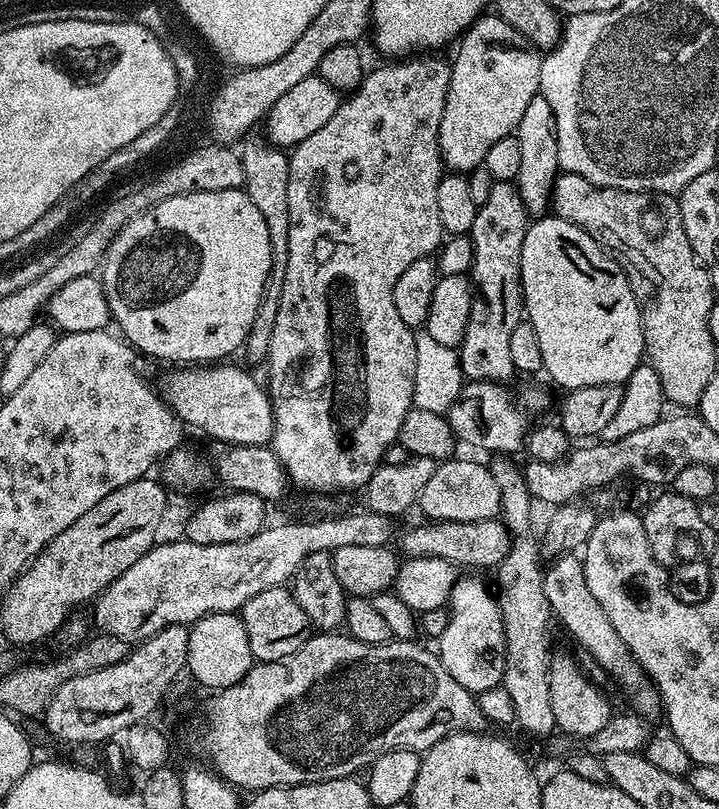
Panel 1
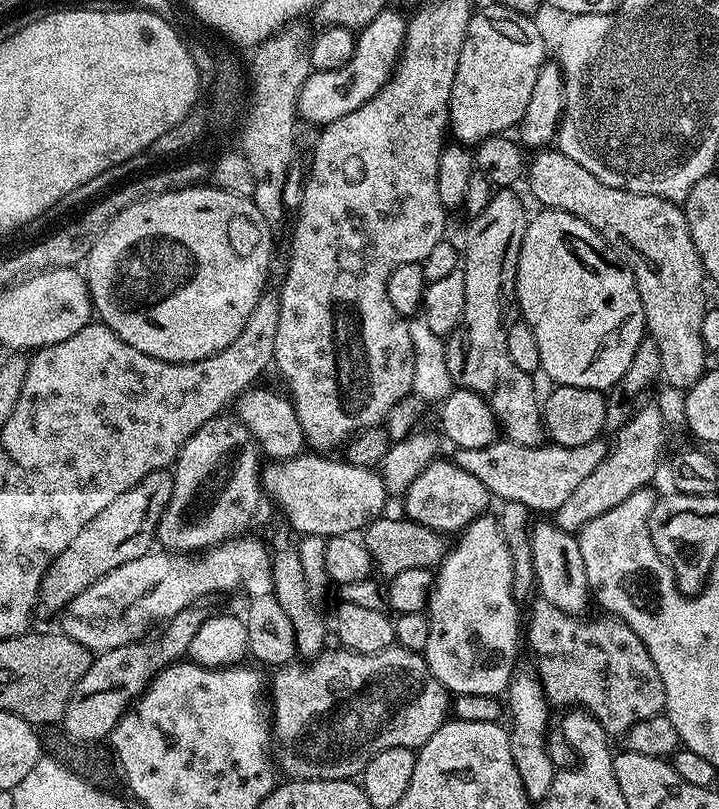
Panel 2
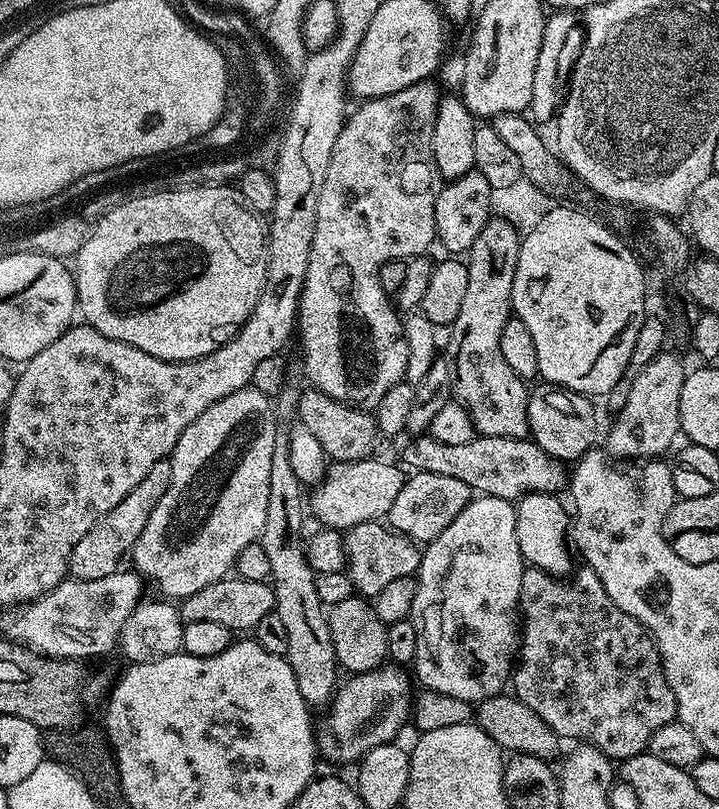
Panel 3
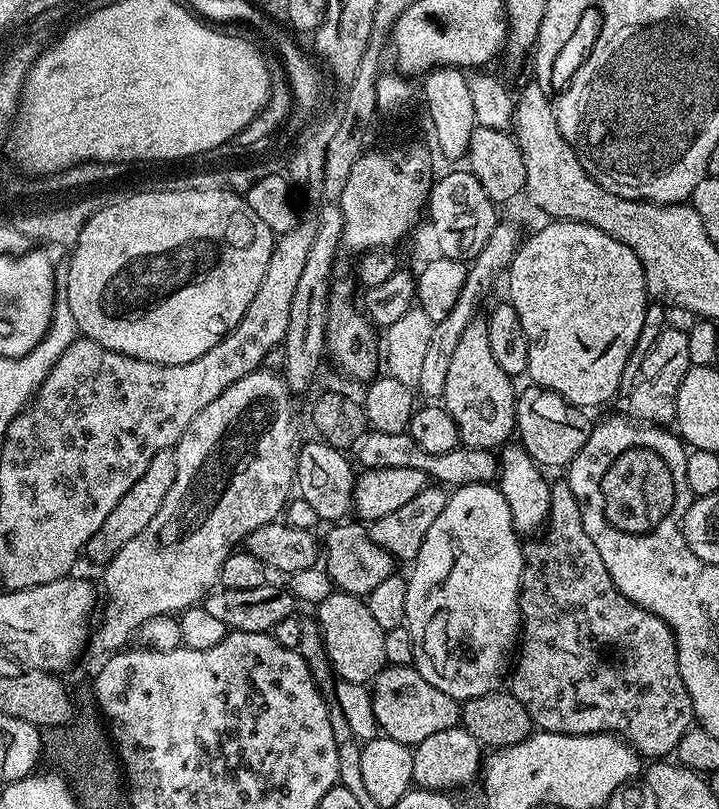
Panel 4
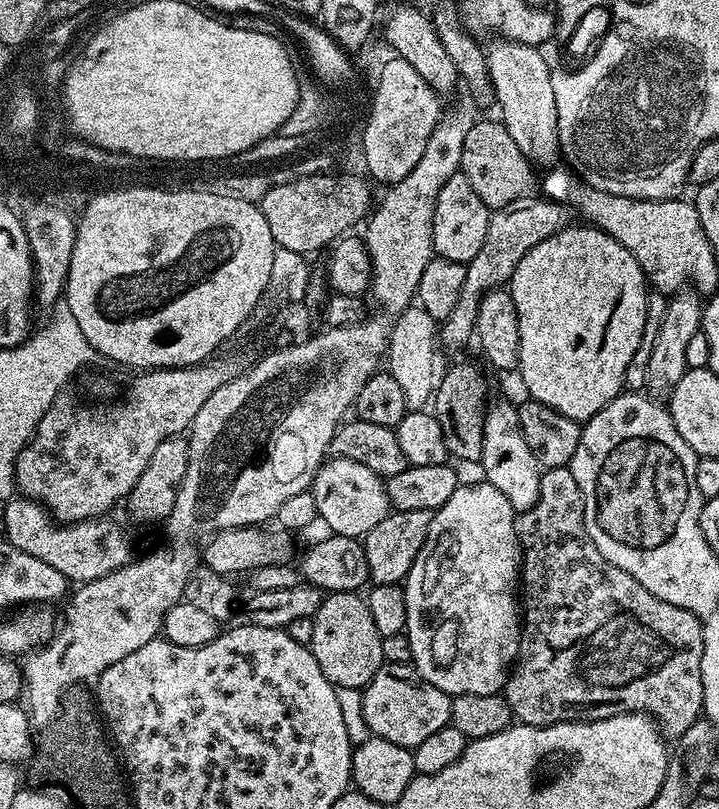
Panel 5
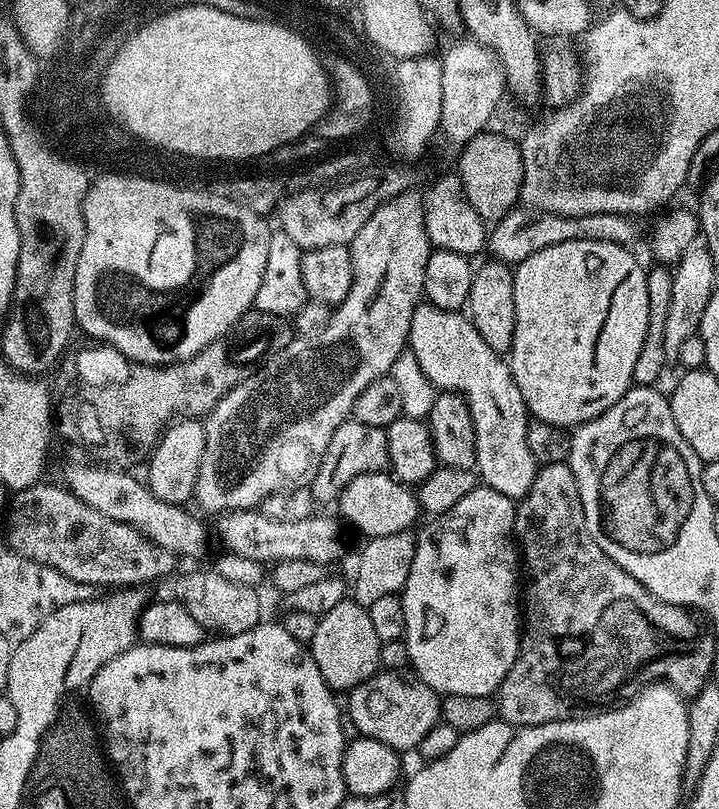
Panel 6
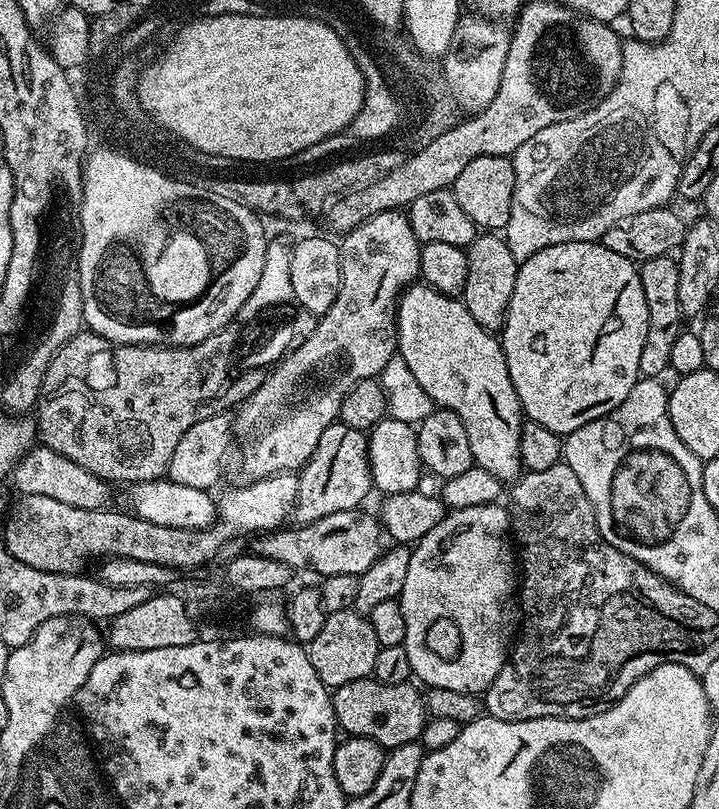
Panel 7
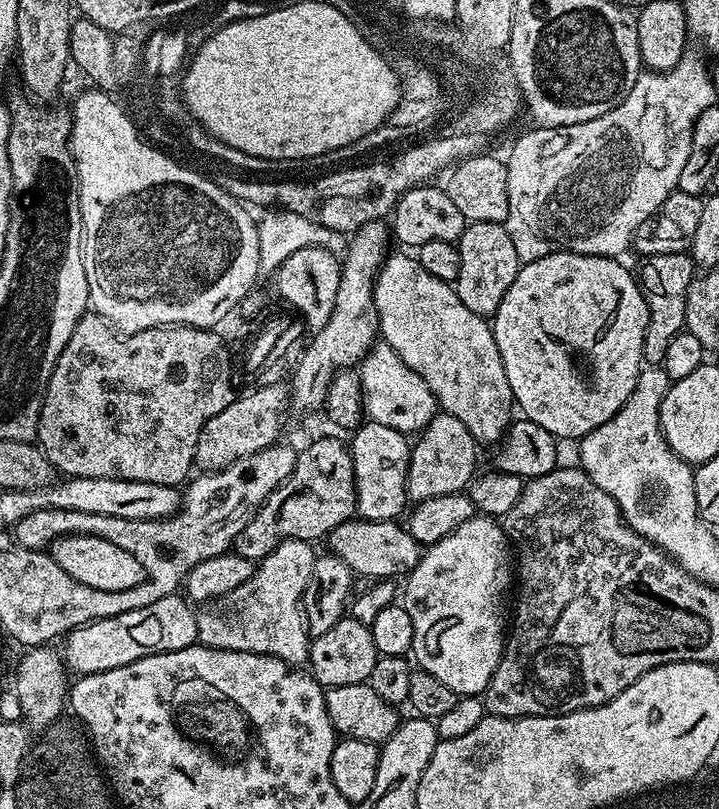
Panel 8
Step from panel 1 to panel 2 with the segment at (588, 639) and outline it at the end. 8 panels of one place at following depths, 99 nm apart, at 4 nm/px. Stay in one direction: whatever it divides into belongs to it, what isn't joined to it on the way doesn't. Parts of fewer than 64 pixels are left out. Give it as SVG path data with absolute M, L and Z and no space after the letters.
M544 518L541 524L533 523L530 528L530 548L532 550L532 565L536 575L535 587L539 595L550 601L558 610L579 615L588 604L590 593L586 566L582 562L580 541L573 533L559 528L551 519Z

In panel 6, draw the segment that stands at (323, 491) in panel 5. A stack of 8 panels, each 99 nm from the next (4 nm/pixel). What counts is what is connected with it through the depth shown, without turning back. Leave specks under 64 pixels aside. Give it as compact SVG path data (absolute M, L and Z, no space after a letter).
M387 471L367 472L361 476L355 476L340 492L338 507L340 507L339 515L343 523L353 524L364 538L415 529L416 519L421 519L422 516L417 493L409 485L401 484Z

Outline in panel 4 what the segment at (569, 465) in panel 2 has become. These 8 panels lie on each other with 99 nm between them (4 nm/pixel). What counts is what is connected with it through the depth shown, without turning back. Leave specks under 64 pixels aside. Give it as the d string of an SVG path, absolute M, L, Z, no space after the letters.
M368 430L364 436L355 443L354 453L355 452L355 463L359 465L361 469L393 468L394 470L422 470L433 481L439 482L444 486L449 486L448 484L452 484L451 486L459 486L461 484L486 484L495 481L498 476L498 456L495 451L486 448L466 448L461 446L450 450L450 454L426 454L426 450L422 450L422 446L418 446L418 442L414 442L414 438L410 438L407 432L382 434L381 432Z

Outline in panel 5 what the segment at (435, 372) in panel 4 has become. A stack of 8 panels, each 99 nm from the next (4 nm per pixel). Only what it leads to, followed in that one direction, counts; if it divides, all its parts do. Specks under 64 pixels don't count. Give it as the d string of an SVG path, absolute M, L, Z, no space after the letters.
M529 194L521 200L510 202L510 206L495 209L488 217L486 242L482 242L482 250L478 250L478 254L474 254L474 258L466 266L466 283L462 286L458 303L439 325L439 343L443 347L445 344L448 348L460 348L467 340L471 341L476 331L478 308L485 294L505 287L511 281L514 270L518 270L518 262L522 262L522 258L526 258L526 254L530 254L530 250L538 246L538 242L546 242L546 238L569 227L573 220L571 208L540 194Z

